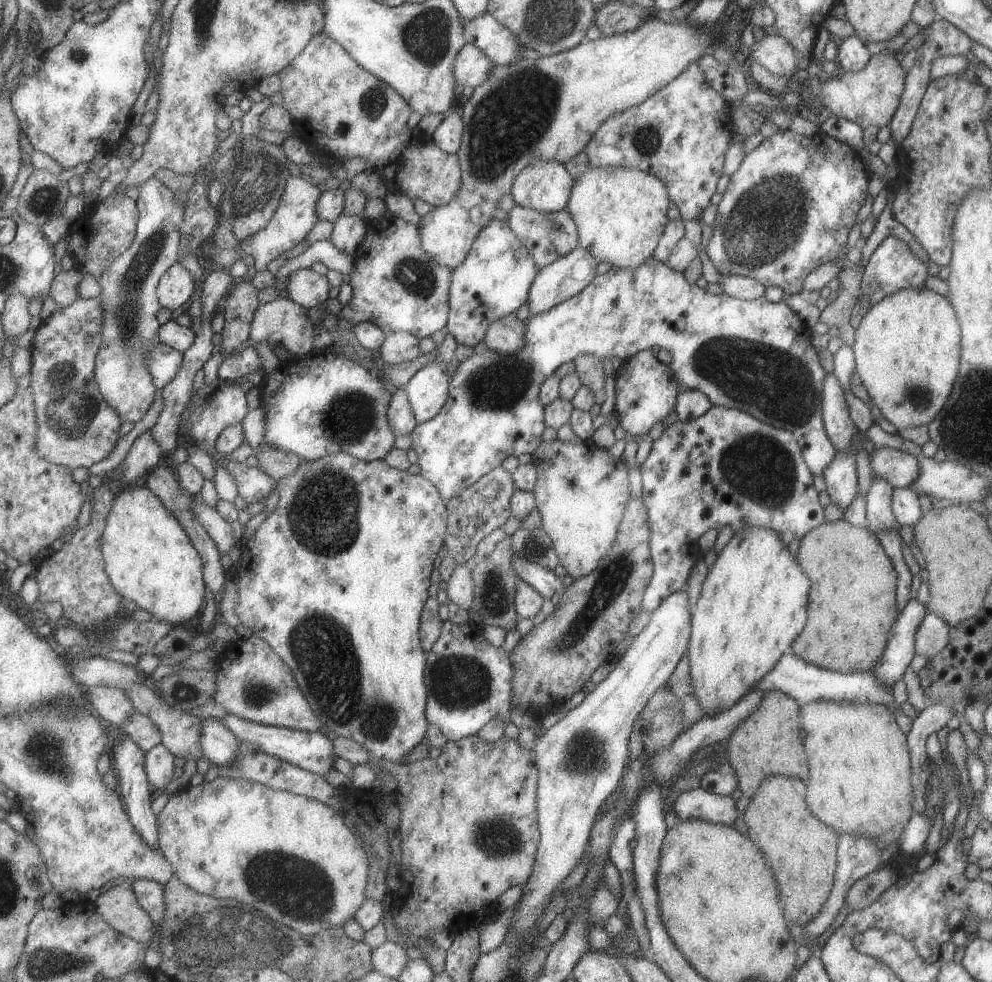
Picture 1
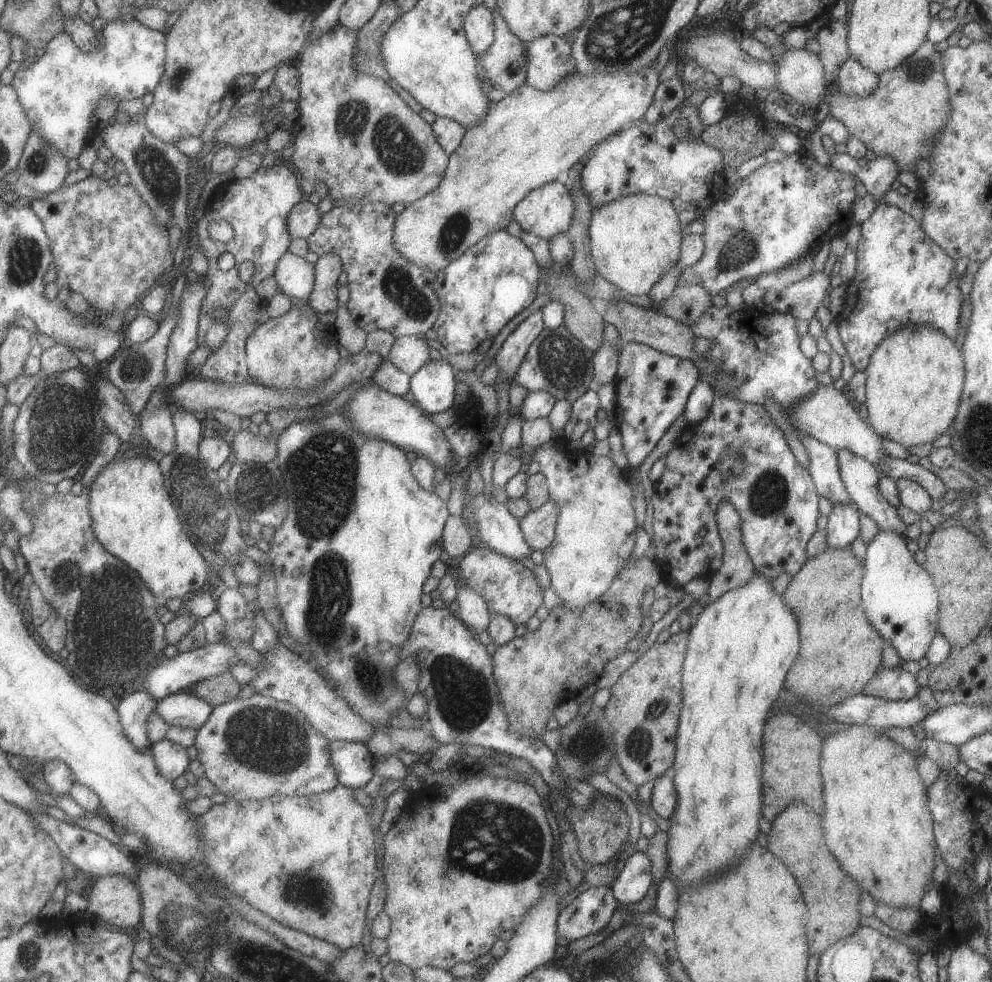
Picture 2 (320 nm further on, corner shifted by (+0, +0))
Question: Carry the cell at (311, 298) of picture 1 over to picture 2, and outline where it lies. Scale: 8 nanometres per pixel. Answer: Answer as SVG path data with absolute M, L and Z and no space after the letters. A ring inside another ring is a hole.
M289 250L277 264L275 279L283 293L309 303L315 288L315 264Z

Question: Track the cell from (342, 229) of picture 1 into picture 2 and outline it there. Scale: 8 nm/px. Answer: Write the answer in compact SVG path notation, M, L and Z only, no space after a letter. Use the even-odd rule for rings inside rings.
M327 252L318 256L315 262L315 288L310 298L310 306L315 312L335 312L337 306L337 278L342 270L342 260L336 253Z

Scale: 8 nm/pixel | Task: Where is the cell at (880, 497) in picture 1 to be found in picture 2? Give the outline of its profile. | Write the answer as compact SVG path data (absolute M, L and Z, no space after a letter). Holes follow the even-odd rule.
M879 531L866 546L866 555L862 564L860 599L869 624L880 634L885 643L889 643L902 660L921 660L926 656L929 643L937 633L938 592L932 583L932 576L913 559L907 550L907 538L895 531Z

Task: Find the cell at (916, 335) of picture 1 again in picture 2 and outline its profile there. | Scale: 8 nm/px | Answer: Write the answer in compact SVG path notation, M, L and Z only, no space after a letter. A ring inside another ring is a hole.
M909 325L883 339L871 353L864 370L864 405L868 412L867 423L881 439L898 442L905 448L917 444L930 444L952 426L958 411L964 383L964 360L955 343L938 329L928 325Z

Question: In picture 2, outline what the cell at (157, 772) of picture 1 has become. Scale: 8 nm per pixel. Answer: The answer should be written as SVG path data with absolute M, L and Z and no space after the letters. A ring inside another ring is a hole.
M168 739L161 740L152 746L152 755L155 756L159 772L169 780L174 781L190 770L191 758L182 744L175 744Z

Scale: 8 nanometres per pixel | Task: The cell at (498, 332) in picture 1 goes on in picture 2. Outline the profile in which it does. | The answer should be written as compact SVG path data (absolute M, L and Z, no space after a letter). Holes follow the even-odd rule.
M565 326L551 330L544 328L539 336L531 342L513 381L518 385L527 388L529 391L545 390L555 400L577 400L584 392L593 391L596 388L593 382L592 354L581 346Z

